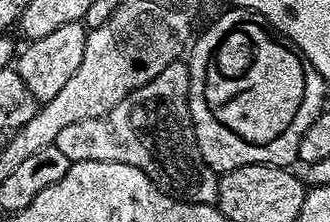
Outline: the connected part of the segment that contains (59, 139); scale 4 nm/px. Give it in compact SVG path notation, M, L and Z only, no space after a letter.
M180 61L169 65L165 69L161 69L161 73L157 73L157 77L153 77L153 81L141 85L135 94L125 97L125 101L121 101L121 105L117 105L117 109L113 109L107 115L103 115L100 119L77 121L77 125L69 125L69 129L61 129L61 133L57 133L53 146L61 149L61 153L65 153L65 157L69 157L72 163L80 163L81 161L109 161L110 163L120 163L121 165L133 165L137 169L141 169L141 173L148 175L162 191L173 193L177 199L184 199L186 203L214 204L219 198L219 175L205 162L199 152L197 137L195 136L195 126L191 120L191 110L189 109L190 80L191 68L186 62Z

